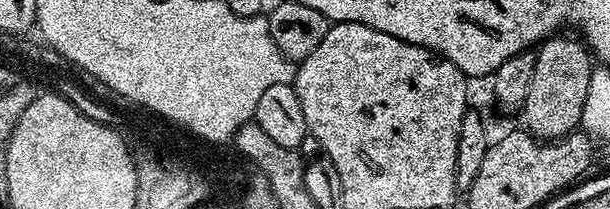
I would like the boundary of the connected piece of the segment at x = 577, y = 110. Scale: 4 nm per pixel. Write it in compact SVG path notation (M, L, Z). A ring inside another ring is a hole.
M553 35L537 49L533 79L521 110L523 125L533 138L557 141L573 133L579 126L585 108L587 89L593 72L591 53L579 40Z

